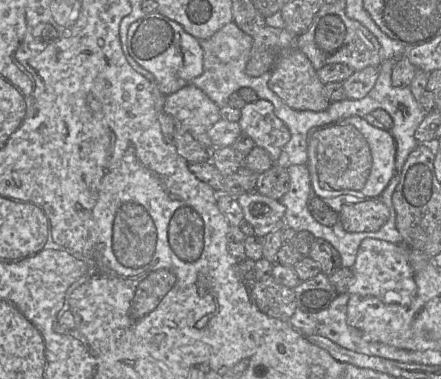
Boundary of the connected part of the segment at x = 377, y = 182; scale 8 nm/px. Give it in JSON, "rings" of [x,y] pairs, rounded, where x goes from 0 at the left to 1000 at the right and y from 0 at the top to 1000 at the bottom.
{"rings":[[[814,306],[766,317],[735,335],[803,332],[830,367],[844,412],[844,441],[819,501],[830,520],[859,520],[896,459],[898,380],[880,340],[857,340]]]}

